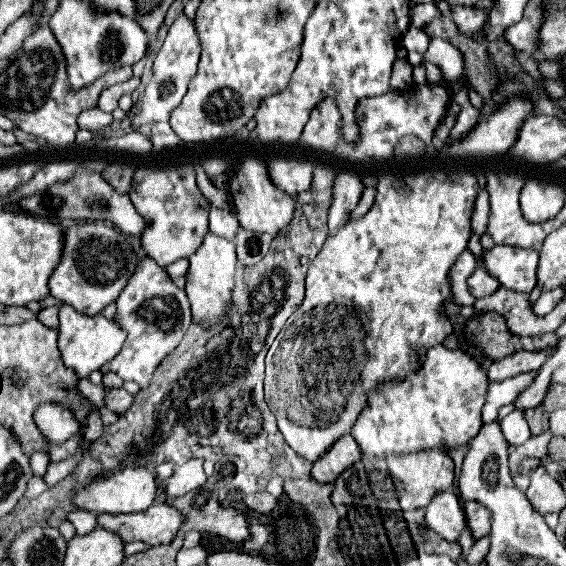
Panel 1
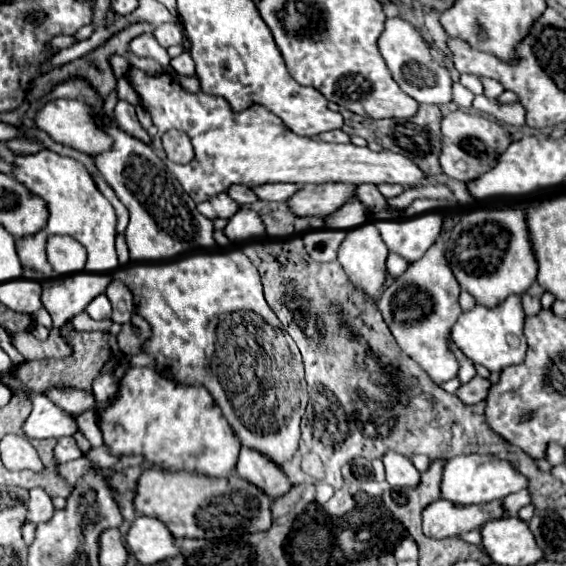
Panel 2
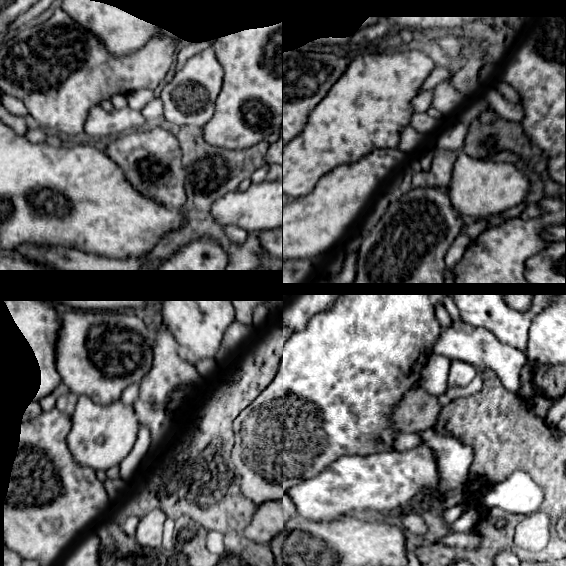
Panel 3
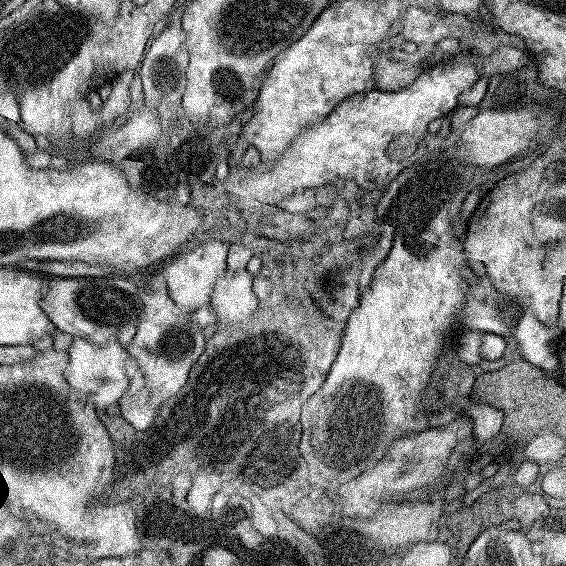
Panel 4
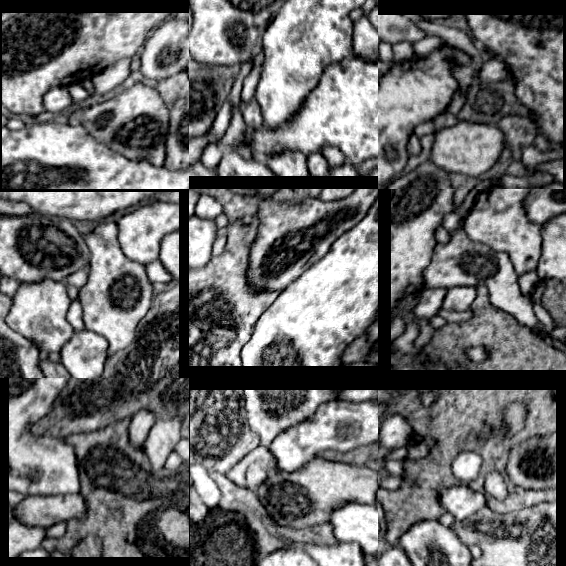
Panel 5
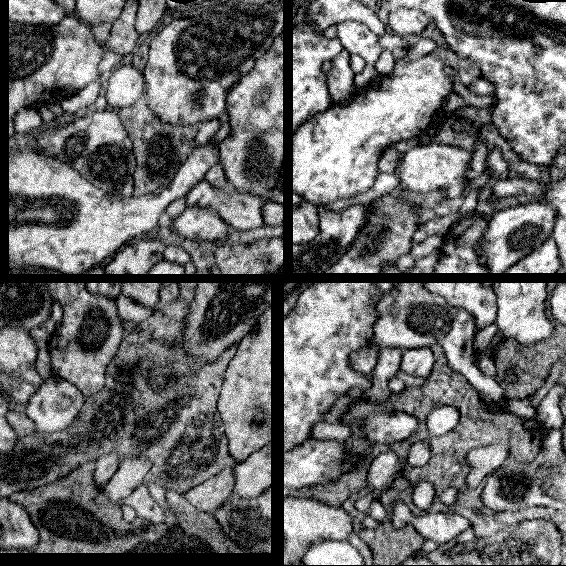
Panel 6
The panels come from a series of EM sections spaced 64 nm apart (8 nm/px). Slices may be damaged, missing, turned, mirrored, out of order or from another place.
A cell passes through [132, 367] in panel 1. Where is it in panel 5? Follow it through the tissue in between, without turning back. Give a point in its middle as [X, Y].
[119, 294]

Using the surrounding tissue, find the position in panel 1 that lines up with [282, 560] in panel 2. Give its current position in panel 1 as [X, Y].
[318, 544]

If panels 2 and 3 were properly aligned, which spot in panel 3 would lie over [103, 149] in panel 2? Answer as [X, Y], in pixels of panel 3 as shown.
[467, 204]

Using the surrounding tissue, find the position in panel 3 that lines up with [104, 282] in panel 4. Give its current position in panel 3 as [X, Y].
[109, 316]

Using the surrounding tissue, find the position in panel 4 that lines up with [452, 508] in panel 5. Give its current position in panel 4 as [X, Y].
[511, 512]

